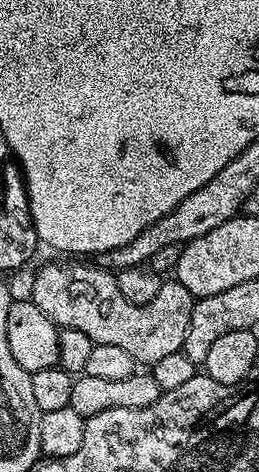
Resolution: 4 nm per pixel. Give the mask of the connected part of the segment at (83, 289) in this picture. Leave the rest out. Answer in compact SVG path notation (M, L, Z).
M92 262L80 263L84 264L48 264L45 268L38 269L36 277L32 280L32 293L30 293L32 303L38 306L38 310L42 310L42 314L46 314L46 318L53 320L57 328L82 330L82 334L86 334L86 338L90 338L93 344L119 346L140 366L150 366L183 349L186 330L190 330L190 314L194 310L196 300L179 280L165 279L160 285L157 296L151 302L135 304L126 302L126 298L122 298L122 290L118 290L118 282L109 269Z

